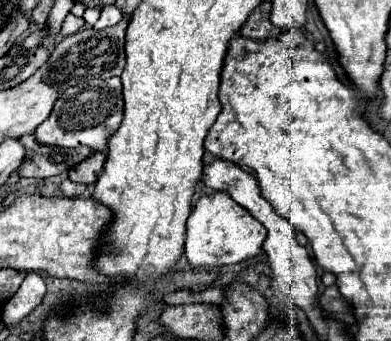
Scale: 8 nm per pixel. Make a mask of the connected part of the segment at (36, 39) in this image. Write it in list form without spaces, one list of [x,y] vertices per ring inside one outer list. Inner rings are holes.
[[[43,28],[43,30],[35,30],[35,32],[29,34],[25,40],[21,40],[21,46],[25,46],[25,48],[33,48],[33,46],[39,46],[45,38],[49,38],[47,28]]]

